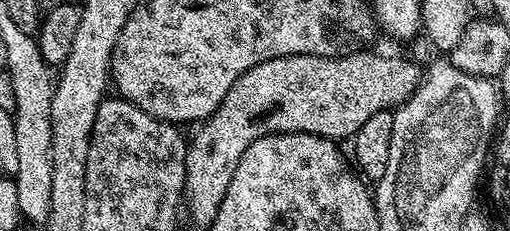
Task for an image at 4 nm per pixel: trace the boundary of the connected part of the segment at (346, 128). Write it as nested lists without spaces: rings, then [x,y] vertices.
[[[361,49],[337,58],[291,54],[289,57],[271,58],[247,70],[233,83],[218,109],[195,129],[194,137],[190,138],[186,153],[186,183],[191,183],[191,171],[219,171],[219,179],[231,182],[245,149],[263,136],[307,132],[341,141],[343,137],[352,138],[357,129],[361,129],[374,114],[401,107],[419,87],[423,76],[422,66],[407,59],[381,57],[369,52]]]

